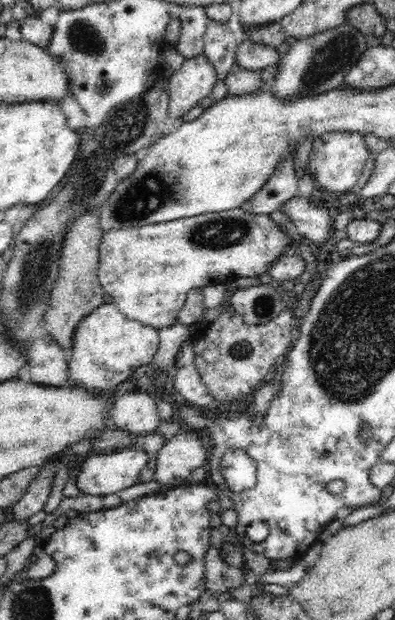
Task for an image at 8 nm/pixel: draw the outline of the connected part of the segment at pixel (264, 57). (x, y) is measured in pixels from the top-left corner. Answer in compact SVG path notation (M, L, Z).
M247 40L236 46L235 62L245 69L262 70L262 68L268 68L268 66L277 66L279 60L280 53L262 43Z

